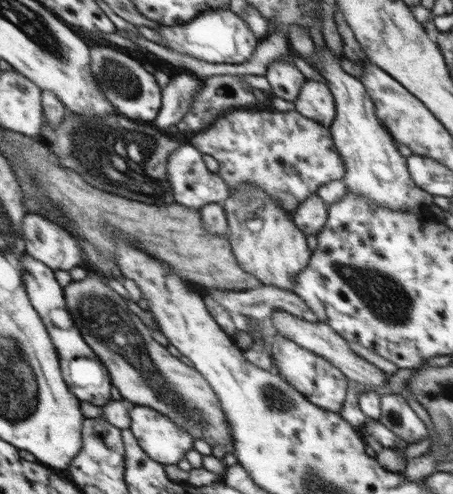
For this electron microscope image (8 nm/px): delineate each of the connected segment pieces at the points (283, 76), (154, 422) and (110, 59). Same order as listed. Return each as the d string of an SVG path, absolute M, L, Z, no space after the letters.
M294 54L288 55L288 58L284 58L282 61L268 65L265 77L270 83L273 97L292 103L300 95L300 89L306 80L294 64Z
M135 405L129 411L131 431L138 441L139 447L152 459L160 464L178 464L186 453L193 449L194 439L186 430L178 427L167 416L146 405Z
M93 45L90 49L90 71L94 73L94 79L98 82L98 87L102 89L106 101L123 117L132 121L142 123L152 123L158 116L161 109L160 88L150 72L142 68L142 63L134 60L132 56L126 54L124 50L120 52L118 48L103 45Z

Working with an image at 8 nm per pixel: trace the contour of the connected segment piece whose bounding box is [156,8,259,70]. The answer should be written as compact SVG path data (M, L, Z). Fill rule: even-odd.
M217 8L210 12L202 12L196 20L190 20L188 24L182 24L178 28L161 25L156 31L166 40L168 48L178 54L194 56L210 64L228 64L240 70L247 66L247 61L252 58L252 53L259 43L252 29L230 8Z

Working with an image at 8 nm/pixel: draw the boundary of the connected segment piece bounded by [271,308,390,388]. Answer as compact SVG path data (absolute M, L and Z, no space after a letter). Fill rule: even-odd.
M282 308L274 309L271 313L271 319L278 334L282 334L284 338L292 340L294 343L298 343L303 349L315 355L323 356L326 361L331 362L338 370L341 370L349 380L364 386L380 388L386 386L390 375L356 355L344 338L334 332L329 324L304 320L302 317L294 316Z

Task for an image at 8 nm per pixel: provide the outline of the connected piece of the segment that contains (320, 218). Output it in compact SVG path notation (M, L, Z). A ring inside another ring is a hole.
M316 194L298 205L292 212L292 219L305 236L317 236L326 222L328 211L328 206Z

